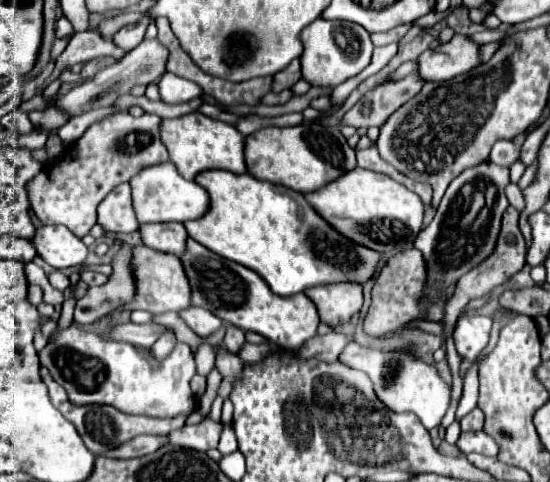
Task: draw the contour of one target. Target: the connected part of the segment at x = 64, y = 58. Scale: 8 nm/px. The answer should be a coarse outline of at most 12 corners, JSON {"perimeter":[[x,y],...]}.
{"perimeter":[[77,32],[57,58],[51,76],[101,54],[123,56],[121,48],[95,32]]}

